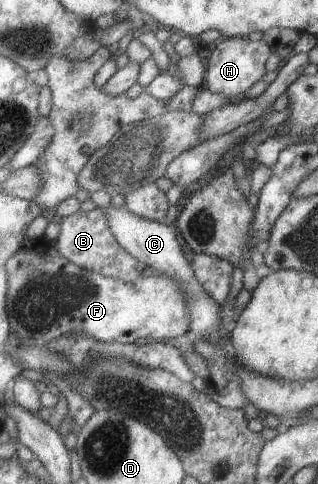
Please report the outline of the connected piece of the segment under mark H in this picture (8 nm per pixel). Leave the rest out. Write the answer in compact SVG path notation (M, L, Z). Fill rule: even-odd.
M221 37L209 50L208 67L202 88L211 92L222 93L231 99L231 103L240 101L240 93L256 83L266 72L264 62L271 54L270 48L263 39L250 40L244 37Z

